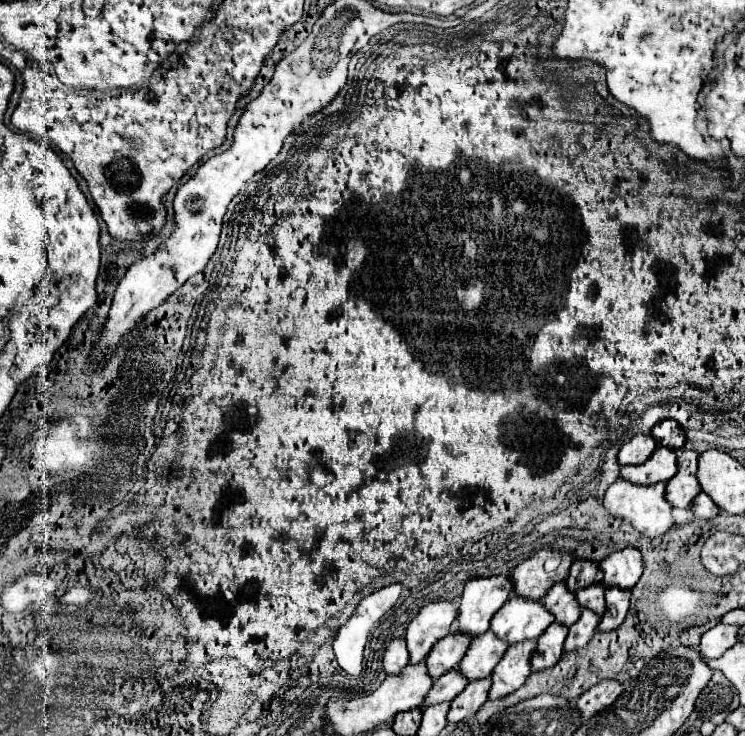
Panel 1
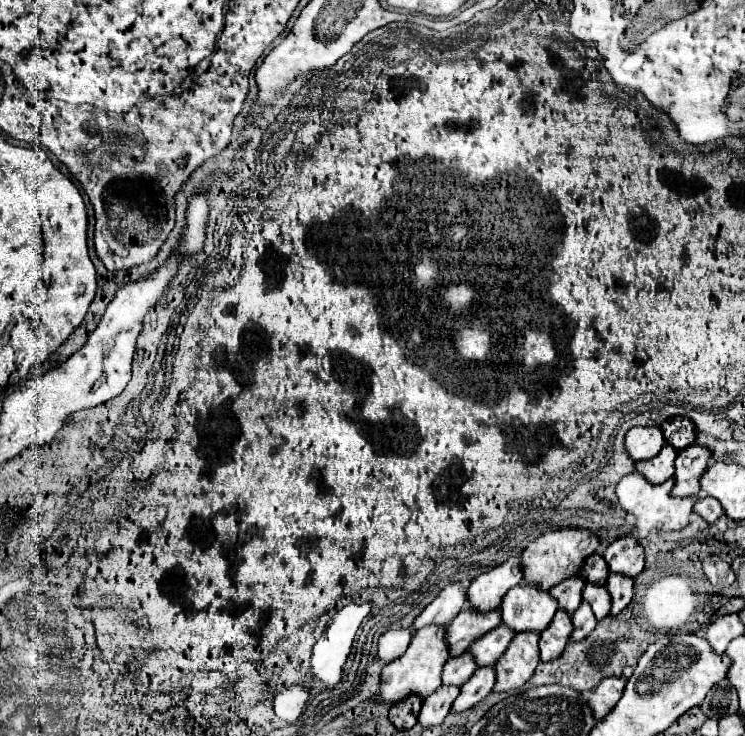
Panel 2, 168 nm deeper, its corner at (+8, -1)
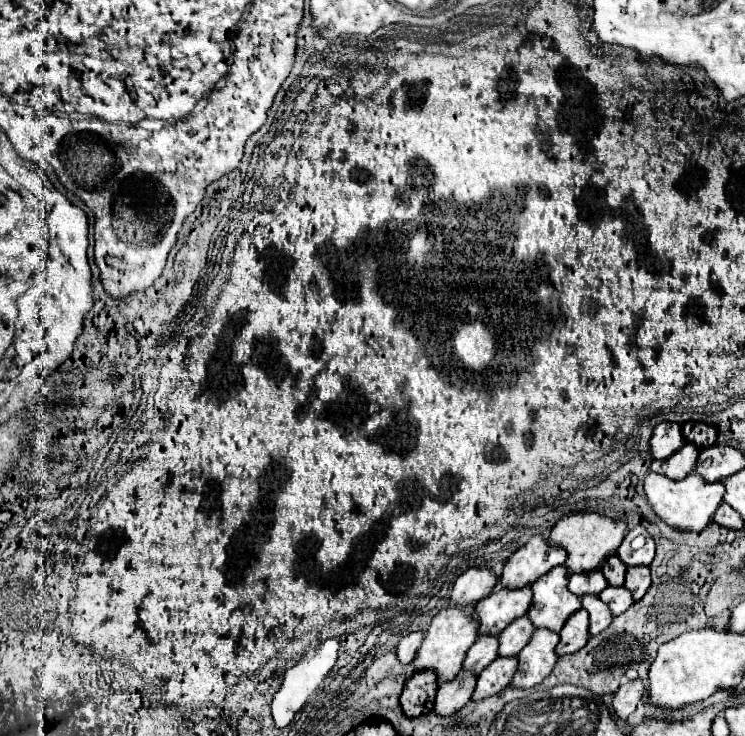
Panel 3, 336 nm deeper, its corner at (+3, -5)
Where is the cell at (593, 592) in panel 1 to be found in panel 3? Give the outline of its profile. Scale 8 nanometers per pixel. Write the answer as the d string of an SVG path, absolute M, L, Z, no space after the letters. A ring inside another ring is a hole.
M606 586L602 592L600 592L600 600L610 608L610 612L614 616L620 616L626 608L630 608L634 604L634 600L630 598L630 592L626 592L624 586L620 588L614 588L614 586Z

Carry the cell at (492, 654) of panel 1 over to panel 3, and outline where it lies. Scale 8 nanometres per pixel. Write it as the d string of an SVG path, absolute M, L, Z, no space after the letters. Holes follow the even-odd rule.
M524 616L516 618L498 634L498 656L516 656L528 644L532 632L534 626L530 624L530 620L526 620Z

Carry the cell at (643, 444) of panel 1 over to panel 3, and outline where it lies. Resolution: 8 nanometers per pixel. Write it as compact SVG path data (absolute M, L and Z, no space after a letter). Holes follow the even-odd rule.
M662 422L654 428L654 434L650 438L650 456L656 460L666 460L682 444L682 426L676 422Z

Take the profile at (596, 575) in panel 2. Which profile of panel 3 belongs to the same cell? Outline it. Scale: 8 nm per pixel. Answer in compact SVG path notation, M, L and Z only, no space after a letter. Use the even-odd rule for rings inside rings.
M612 556L612 558L608 558L608 560L602 564L600 572L604 574L604 578L608 580L610 586L622 586L624 574L626 574L626 566L622 566L622 562L620 562L618 556Z

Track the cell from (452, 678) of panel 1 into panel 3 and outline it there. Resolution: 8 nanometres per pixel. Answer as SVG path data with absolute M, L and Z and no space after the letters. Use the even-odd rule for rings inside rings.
M482 636L478 638L472 648L468 650L462 670L472 672L472 674L480 674L490 662L494 662L498 658L498 640L496 636Z

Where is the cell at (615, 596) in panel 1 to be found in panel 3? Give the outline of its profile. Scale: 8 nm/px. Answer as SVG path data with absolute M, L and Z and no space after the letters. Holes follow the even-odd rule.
M646 566L628 568L624 588L632 592L632 598L634 598L636 602L642 600L642 596L644 596L646 590L648 590L648 586L650 586L650 568L646 568Z

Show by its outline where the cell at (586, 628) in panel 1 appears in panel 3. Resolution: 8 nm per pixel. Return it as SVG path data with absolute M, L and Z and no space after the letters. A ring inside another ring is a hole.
M582 596L582 608L590 614L590 634L600 634L606 626L610 626L612 614L598 596Z

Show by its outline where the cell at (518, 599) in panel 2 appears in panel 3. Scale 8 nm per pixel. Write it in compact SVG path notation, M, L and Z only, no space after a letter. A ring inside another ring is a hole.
M556 566L532 584L532 604L526 612L534 628L560 632L566 618L580 610L580 598L566 588L566 566Z

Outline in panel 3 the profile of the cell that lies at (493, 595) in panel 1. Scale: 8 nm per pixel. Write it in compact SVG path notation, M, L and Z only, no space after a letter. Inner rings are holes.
M534 536L504 564L498 586L508 590L520 590L536 582L540 576L544 576L558 564L564 564L564 560L566 552L562 552L560 546L550 546L544 538Z

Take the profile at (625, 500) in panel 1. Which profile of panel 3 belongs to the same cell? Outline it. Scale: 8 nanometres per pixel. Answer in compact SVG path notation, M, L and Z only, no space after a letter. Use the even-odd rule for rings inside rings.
M650 472L644 480L644 498L652 508L652 512L668 526L680 532L700 532L712 520L716 508L722 502L722 496L724 496L724 486L720 482L706 484L702 482L702 478L698 478L696 472L688 474L684 480L670 480L666 476Z

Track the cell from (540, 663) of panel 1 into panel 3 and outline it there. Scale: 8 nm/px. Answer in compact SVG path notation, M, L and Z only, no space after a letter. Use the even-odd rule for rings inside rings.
M576 610L560 630L560 642L556 646L556 654L572 654L578 652L588 642L588 614L586 610Z

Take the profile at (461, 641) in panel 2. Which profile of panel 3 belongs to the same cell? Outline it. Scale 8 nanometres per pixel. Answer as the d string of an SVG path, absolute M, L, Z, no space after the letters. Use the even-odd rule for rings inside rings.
M530 586L522 590L494 588L492 594L482 598L474 608L480 636L498 636L510 622L524 616L530 608Z

